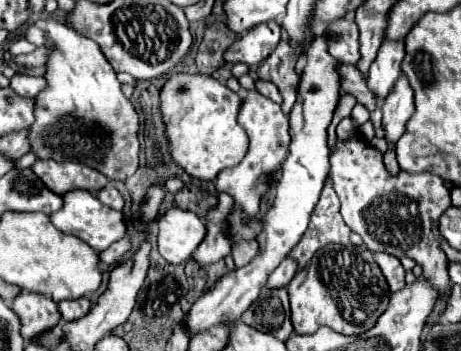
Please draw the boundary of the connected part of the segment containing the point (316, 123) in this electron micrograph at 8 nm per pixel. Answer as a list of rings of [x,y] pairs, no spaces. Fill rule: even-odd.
[[[318,35],[310,49],[306,51],[306,67],[300,75],[300,89],[298,89],[298,101],[290,113],[290,151],[282,165],[282,175],[276,187],[276,199],[272,201],[266,217],[264,217],[264,229],[256,237],[260,243],[258,257],[242,267],[236,269],[222,279],[216,281],[214,287],[210,287],[186,313],[184,327],[188,335],[198,335],[214,325],[220,323],[234,323],[242,317],[242,313],[252,305],[254,299],[258,299],[260,289],[266,285],[268,275],[280,265],[282,259],[290,253],[290,249],[300,241],[302,233],[308,227],[310,213],[314,211],[314,205],[318,203],[320,191],[324,187],[324,181],[330,171],[330,149],[328,149],[328,125],[332,123],[332,115],[336,109],[336,103],[340,99],[340,79],[338,79],[338,61],[328,55],[328,39],[324,35]]]

